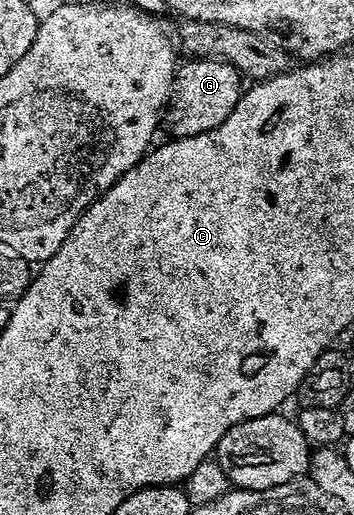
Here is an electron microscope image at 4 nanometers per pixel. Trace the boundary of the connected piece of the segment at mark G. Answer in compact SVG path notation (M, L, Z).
M189 58L178 67L173 77L173 87L169 94L169 103L163 113L164 127L169 127L168 135L176 138L178 136L194 136L203 134L207 130L215 130L215 126L222 124L235 110L243 91L243 77L235 66L231 66L226 60L220 58Z

